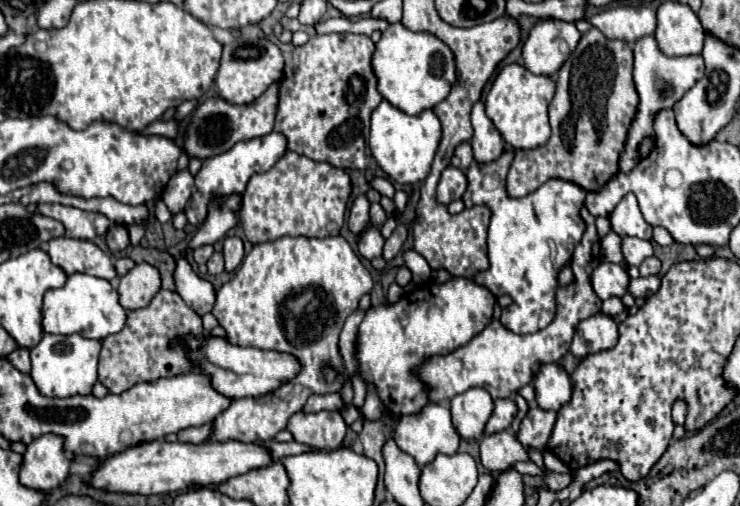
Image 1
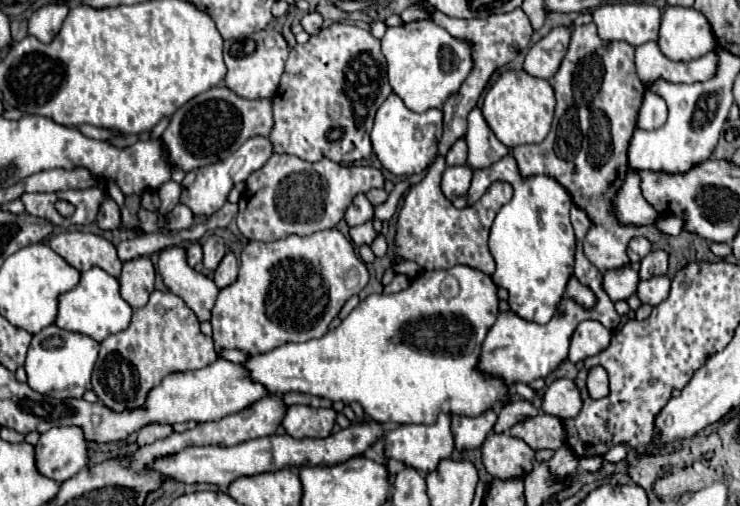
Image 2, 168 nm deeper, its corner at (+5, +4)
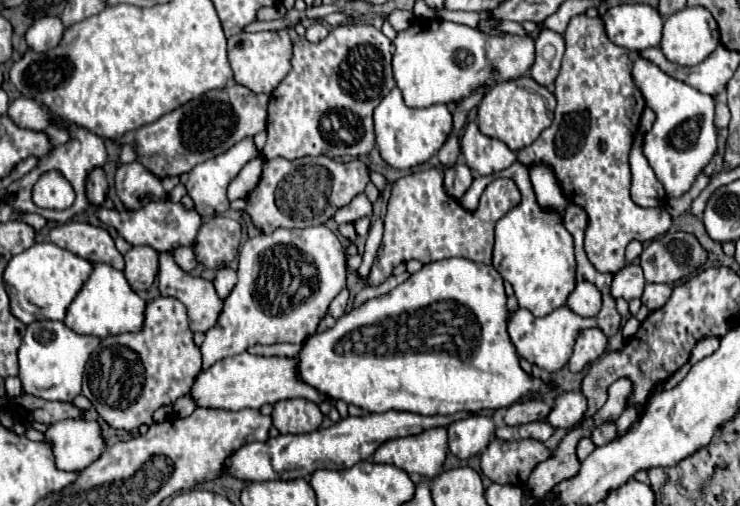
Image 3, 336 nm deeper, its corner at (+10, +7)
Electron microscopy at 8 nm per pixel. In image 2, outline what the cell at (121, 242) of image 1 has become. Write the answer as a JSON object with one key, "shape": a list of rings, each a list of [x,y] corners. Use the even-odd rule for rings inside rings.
{"shape":[[[105,196],[101,208],[99,208],[99,216],[97,216],[97,224],[103,230],[115,230],[121,226],[121,214],[119,214],[119,206],[115,204],[115,200],[111,196]]]}

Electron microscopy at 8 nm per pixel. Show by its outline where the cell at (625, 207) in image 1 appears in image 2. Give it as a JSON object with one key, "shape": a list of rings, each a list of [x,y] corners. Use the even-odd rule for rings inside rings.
{"shape":[[[633,168],[627,172],[627,178],[615,196],[613,206],[623,224],[651,224],[659,218],[659,212],[647,204],[639,188],[639,172]]]}

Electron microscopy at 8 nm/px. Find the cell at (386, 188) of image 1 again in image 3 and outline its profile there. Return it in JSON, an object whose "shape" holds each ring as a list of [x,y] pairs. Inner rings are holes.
{"shape":[[[326,155],[302,157],[302,159],[264,159],[262,177],[254,191],[246,197],[246,213],[256,229],[270,235],[278,227],[312,227],[322,225],[334,217],[334,213],[348,205],[354,195],[362,193],[370,181],[370,171],[362,161],[338,163]]]}

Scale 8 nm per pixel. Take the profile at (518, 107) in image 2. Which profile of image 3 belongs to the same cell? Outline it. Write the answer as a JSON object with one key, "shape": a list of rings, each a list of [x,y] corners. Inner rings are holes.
{"shape":[[[522,75],[518,79],[500,81],[486,91],[482,103],[478,105],[478,127],[484,135],[500,139],[512,151],[518,151],[522,147],[532,145],[538,139],[538,135],[546,127],[550,127],[554,107],[554,95],[546,87],[538,85],[532,77]]]}

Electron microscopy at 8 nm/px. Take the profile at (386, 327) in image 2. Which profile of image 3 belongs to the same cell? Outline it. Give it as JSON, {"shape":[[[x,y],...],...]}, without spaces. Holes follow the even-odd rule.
{"shape":[[[442,259],[442,261],[432,261],[428,265],[424,265],[418,273],[410,275],[402,285],[398,285],[396,289],[392,289],[386,295],[368,299],[366,303],[362,303],[360,307],[350,309],[348,313],[344,313],[336,325],[328,331],[316,333],[314,337],[308,337],[302,343],[302,349],[296,357],[296,371],[300,375],[300,379],[314,387],[316,391],[328,395],[330,399],[342,399],[346,403],[354,403],[356,407],[368,411],[368,413],[386,413],[386,411],[410,411],[410,413],[418,413],[418,415],[454,415],[460,411],[466,413],[480,413],[484,409],[500,409],[500,407],[510,407],[514,401],[518,401],[520,397],[532,393],[532,391],[546,391],[548,385],[544,385],[540,379],[530,377],[528,373],[522,371],[520,363],[518,363],[518,355],[516,349],[506,333],[506,321],[508,321],[508,309],[506,309],[506,293],[504,293],[504,279],[500,277],[500,273],[492,267],[492,265],[484,265],[484,263],[476,263],[476,261],[468,261],[468,259]]]}

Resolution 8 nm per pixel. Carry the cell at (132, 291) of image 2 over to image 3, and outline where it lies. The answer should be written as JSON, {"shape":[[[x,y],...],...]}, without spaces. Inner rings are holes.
{"shape":[[[132,247],[124,255],[124,261],[126,261],[124,275],[132,291],[136,293],[148,291],[158,271],[158,253],[150,247]]]}

